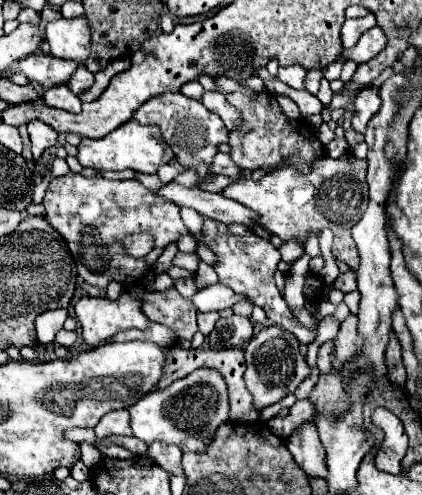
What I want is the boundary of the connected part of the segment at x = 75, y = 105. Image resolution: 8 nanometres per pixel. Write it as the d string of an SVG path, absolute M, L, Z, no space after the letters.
M60 86L60 88L48 88L48 90L44 92L44 104L50 106L50 108L60 108L60 110L78 114L82 102L80 102L80 98L78 98L76 94L72 94L66 86Z

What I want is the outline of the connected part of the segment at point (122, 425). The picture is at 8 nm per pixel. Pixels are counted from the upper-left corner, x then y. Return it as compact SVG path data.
M116 410L106 414L98 426L96 426L96 436L104 438L104 436L132 436L132 428L130 428L130 420L128 420L128 410Z

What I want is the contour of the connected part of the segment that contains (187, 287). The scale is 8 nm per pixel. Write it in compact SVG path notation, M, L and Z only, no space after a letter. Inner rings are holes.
M174 278L174 288L184 296L184 298L192 298L198 292L196 286L196 278Z

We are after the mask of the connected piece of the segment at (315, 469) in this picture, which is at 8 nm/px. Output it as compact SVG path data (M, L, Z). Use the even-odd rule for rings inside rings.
M314 424L300 426L288 440L288 450L292 452L296 464L306 472L310 478L324 478L328 476L328 468L324 464L324 448L320 444L318 432Z

